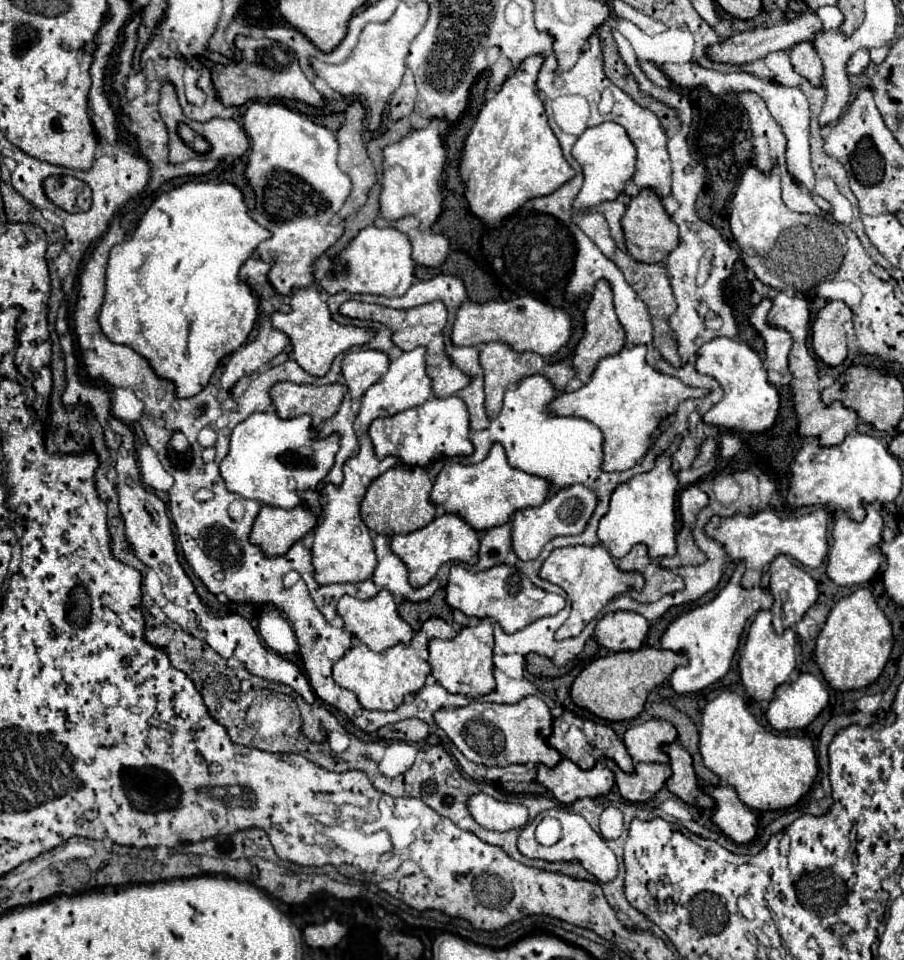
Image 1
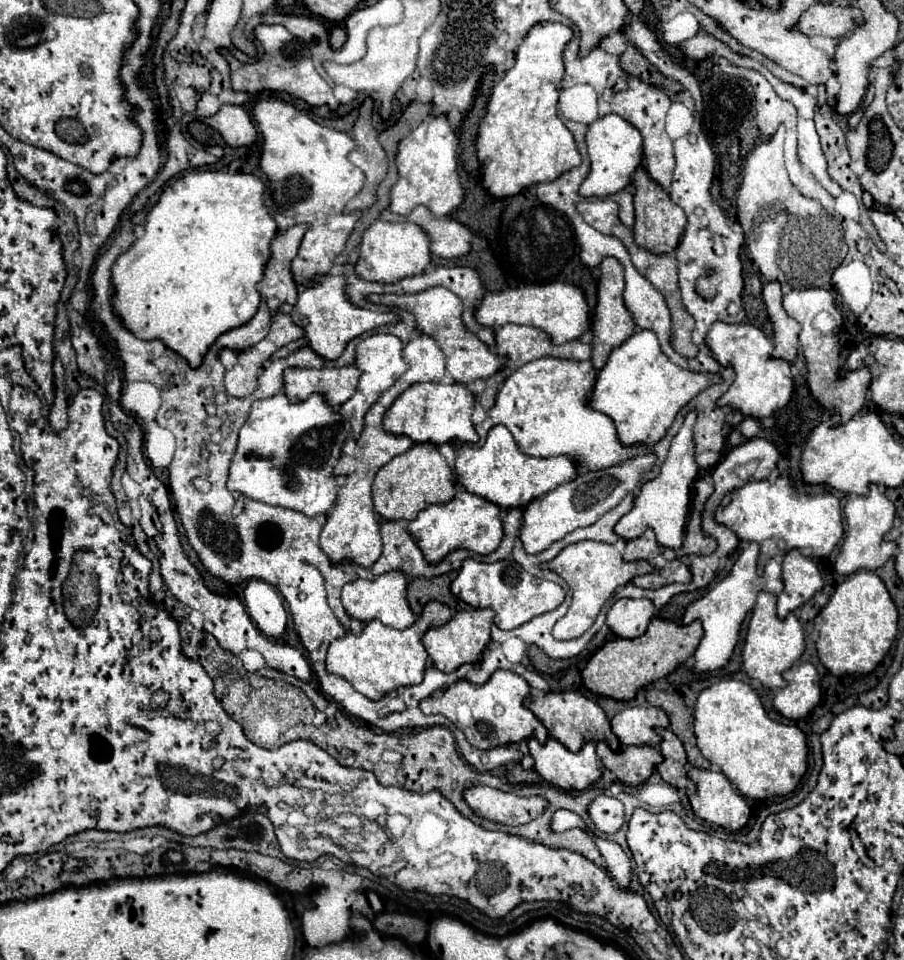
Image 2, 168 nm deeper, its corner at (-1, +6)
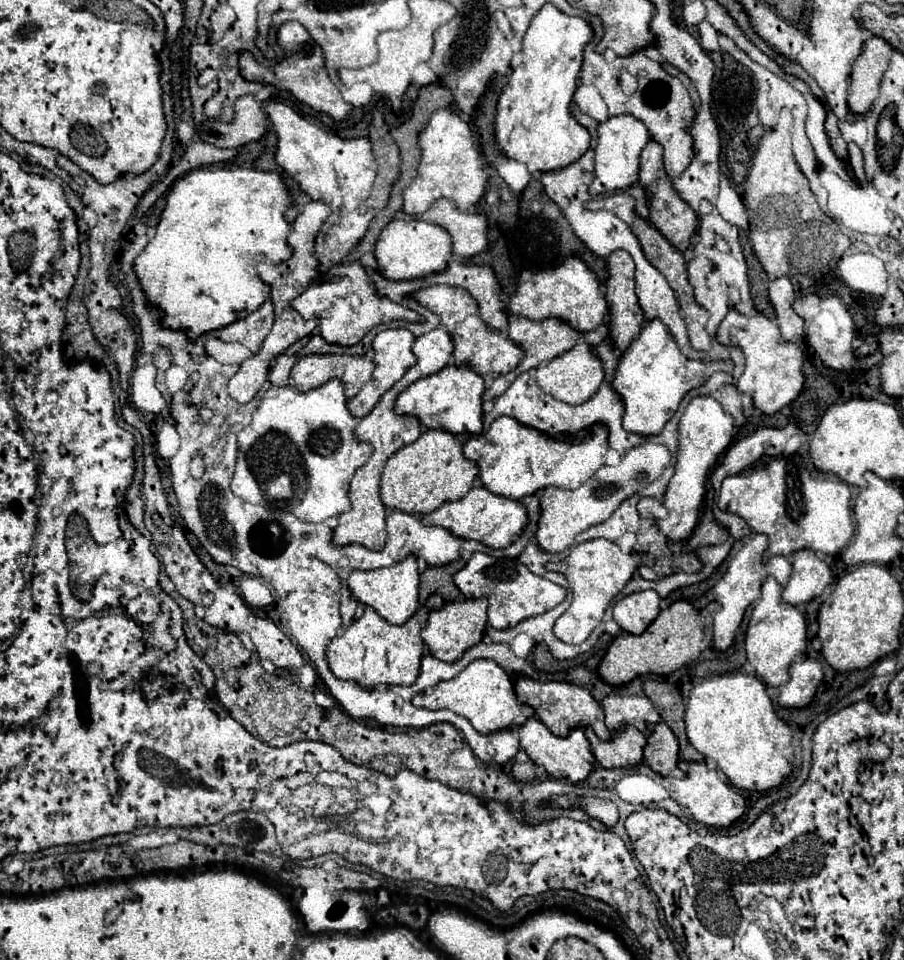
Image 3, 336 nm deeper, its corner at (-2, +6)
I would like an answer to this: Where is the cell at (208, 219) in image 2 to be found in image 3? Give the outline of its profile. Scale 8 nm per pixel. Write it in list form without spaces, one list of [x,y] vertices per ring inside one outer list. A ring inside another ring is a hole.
[[[197,167],[177,179],[167,195],[155,237],[133,261],[147,305],[163,309],[163,327],[183,329],[187,337],[195,341],[199,335],[227,327],[259,309],[269,297],[269,287],[259,279],[255,265],[259,261],[283,263],[291,257],[291,249],[287,245],[291,225],[283,219],[283,213],[289,207],[289,191],[279,173],[273,171]]]

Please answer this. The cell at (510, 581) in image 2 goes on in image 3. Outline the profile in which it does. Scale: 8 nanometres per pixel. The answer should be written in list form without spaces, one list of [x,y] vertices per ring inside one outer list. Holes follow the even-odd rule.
[[[475,553],[469,559],[469,563],[455,575],[455,585],[469,599],[491,597],[491,625],[495,629],[511,629],[523,619],[541,615],[559,605],[567,595],[561,585],[533,575],[517,559],[495,559],[485,553]]]

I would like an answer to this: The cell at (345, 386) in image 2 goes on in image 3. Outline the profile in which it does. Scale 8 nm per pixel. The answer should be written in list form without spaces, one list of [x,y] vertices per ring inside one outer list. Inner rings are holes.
[[[307,355],[291,371],[291,385],[301,393],[311,391],[327,383],[329,379],[339,379],[345,387],[345,397],[353,399],[361,387],[371,379],[375,365],[363,357],[349,355]]]

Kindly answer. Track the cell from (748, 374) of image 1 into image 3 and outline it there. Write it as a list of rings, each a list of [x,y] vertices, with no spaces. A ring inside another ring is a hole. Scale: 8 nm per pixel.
[[[729,311],[717,329],[717,341],[725,347],[739,347],[745,355],[745,371],[737,381],[737,389],[753,399],[753,405],[765,415],[773,415],[801,394],[804,355],[797,343],[781,343],[779,327],[765,315],[741,315]]]

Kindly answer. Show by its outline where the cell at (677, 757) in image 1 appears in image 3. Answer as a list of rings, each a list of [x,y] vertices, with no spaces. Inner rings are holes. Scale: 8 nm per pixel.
[[[657,723],[647,739],[645,763],[659,775],[667,777],[677,769],[679,761],[679,743],[673,731],[665,723]]]

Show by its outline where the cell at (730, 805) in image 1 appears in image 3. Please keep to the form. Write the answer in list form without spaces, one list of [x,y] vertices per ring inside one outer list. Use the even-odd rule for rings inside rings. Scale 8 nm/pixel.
[[[685,763],[679,765],[685,771],[683,779],[669,779],[671,797],[689,809],[695,821],[709,825],[709,827],[727,827],[735,823],[745,811],[745,799],[719,775],[717,769],[709,769],[705,763]]]

